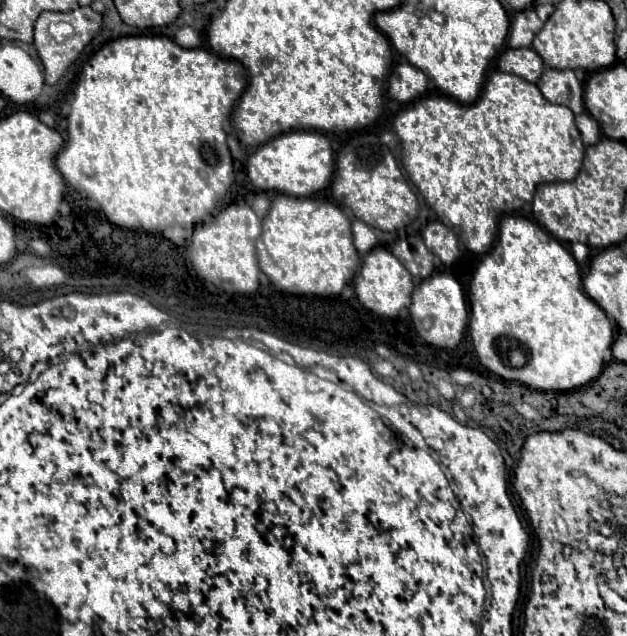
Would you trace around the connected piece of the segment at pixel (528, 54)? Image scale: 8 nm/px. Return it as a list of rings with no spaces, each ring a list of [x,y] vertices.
[[[508,48],[498,58],[498,68],[502,72],[516,74],[528,82],[538,82],[544,72],[544,62],[534,48]]]

